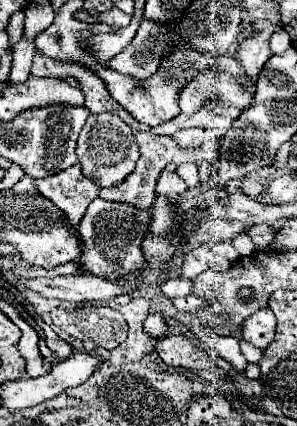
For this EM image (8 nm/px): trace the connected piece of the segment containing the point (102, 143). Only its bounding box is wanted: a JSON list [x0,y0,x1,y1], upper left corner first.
[77,114,139,188]

